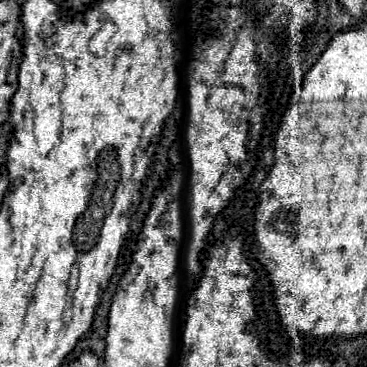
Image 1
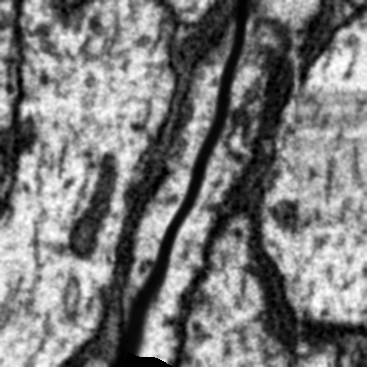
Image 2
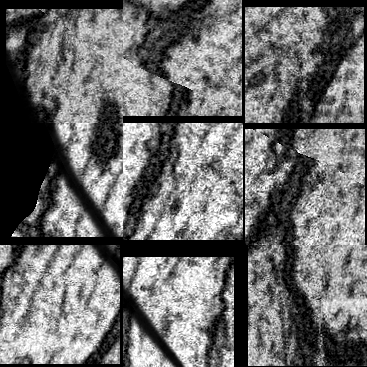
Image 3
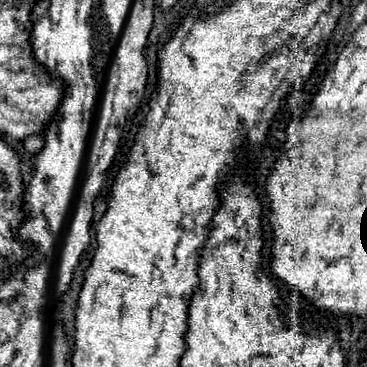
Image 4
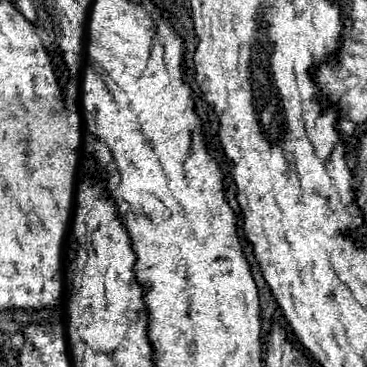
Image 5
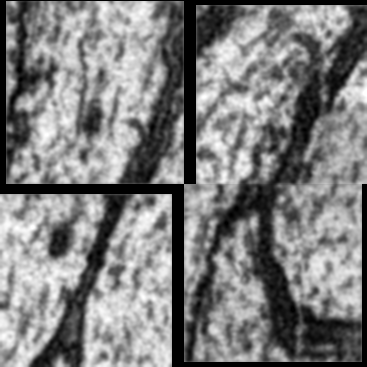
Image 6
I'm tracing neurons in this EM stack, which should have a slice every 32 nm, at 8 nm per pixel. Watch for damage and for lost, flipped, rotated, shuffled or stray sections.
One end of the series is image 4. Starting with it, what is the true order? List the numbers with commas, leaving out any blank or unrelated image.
4, 5, 3, 6, 2, 1

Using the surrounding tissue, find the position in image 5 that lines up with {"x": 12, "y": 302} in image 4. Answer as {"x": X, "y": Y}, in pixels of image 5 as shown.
{"x": 361, "y": 285}

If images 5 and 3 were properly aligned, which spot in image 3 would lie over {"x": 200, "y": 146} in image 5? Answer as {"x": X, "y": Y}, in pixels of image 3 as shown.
{"x": 167, "y": 167}

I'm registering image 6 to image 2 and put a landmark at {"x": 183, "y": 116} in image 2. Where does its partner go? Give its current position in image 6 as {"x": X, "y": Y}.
{"x": 174, "y": 112}

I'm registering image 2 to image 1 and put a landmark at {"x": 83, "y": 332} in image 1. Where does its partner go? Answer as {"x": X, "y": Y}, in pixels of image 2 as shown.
{"x": 90, "y": 340}

